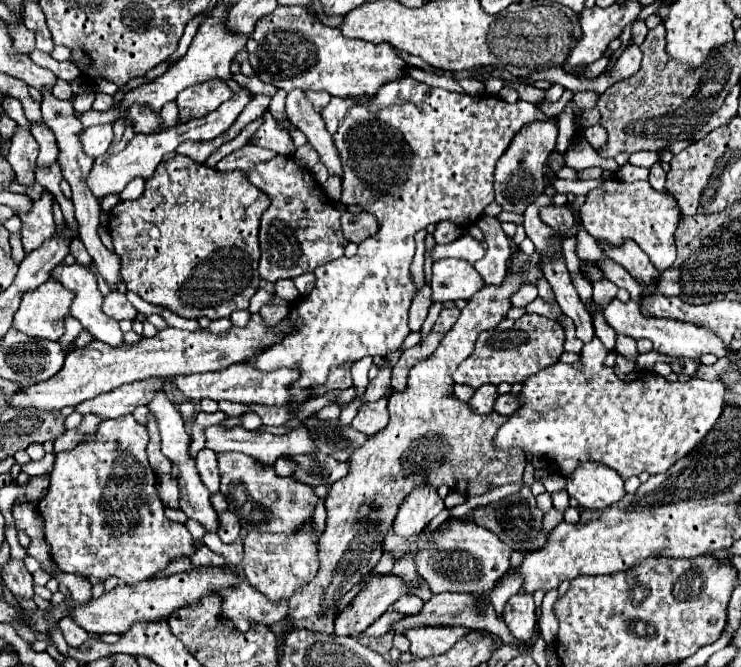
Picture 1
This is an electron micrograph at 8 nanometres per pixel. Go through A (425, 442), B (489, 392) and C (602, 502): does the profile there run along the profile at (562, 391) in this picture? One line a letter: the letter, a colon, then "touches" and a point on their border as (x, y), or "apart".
A: touches (506, 447)
B: apart
C: touches (599, 463)

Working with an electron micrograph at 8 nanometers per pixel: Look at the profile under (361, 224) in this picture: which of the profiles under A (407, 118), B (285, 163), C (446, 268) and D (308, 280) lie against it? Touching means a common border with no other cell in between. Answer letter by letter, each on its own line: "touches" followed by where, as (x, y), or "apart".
A: touches (378, 226)
B: touches (342, 231)
C: apart
D: apart

